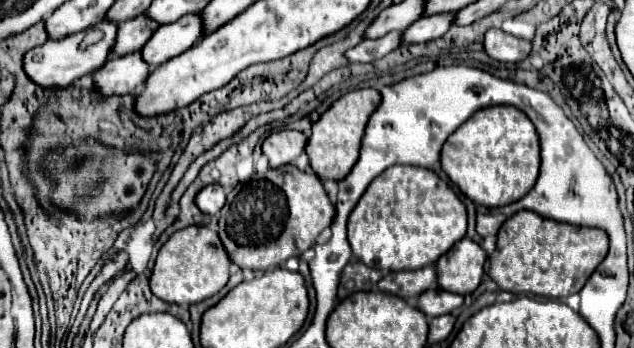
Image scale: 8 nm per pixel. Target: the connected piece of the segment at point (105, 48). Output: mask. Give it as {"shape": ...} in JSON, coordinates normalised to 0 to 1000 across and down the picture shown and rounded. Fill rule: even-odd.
{"shape":[[[159,60],[156,72],[150,72],[150,83],[162,89],[162,112],[140,129],[134,147],[125,141],[125,124],[131,118],[134,95],[118,95],[118,101],[109,101],[103,112],[93,112],[93,118],[74,118],[49,147],[39,152],[36,164],[36,204],[43,210],[43,221],[58,239],[62,250],[68,256],[103,256],[109,250],[118,227],[137,216],[137,210],[147,210],[153,204],[172,164],[175,152],[175,135],[181,124],[181,101],[185,101],[185,72],[178,72],[175,60]]]}

